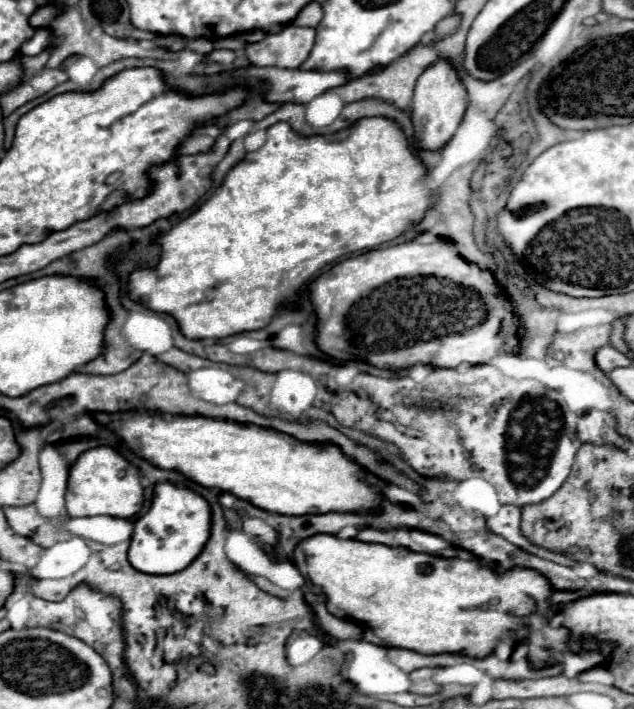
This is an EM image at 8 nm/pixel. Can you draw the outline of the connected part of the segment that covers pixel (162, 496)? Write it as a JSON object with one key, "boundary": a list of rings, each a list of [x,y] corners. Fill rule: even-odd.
{"boundary":[[[170,482],[156,484],[150,510],[134,522],[128,558],[136,570],[144,574],[174,574],[184,570],[210,538],[210,506],[188,488],[178,488]]]}

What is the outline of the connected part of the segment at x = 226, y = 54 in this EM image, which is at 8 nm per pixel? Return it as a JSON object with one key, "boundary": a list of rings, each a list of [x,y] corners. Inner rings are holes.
{"boundary":[[[214,50],[206,56],[206,60],[220,62],[220,64],[232,64],[234,58],[236,58],[236,52],[232,52],[232,50]]]}

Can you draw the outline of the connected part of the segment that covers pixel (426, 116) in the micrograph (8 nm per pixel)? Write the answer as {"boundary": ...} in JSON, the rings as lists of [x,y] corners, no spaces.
{"boundary":[[[436,62],[430,66],[416,82],[414,98],[412,98],[412,124],[414,124],[414,144],[422,150],[440,150],[450,142],[454,132],[458,130],[466,112],[466,90],[460,84],[458,72],[446,62]]]}

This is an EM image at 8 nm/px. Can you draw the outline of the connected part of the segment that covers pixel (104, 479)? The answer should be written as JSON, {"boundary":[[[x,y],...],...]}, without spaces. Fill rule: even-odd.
{"boundary":[[[108,446],[92,448],[76,458],[70,466],[66,512],[70,516],[114,516],[132,518],[142,506],[142,484],[138,470]]]}

